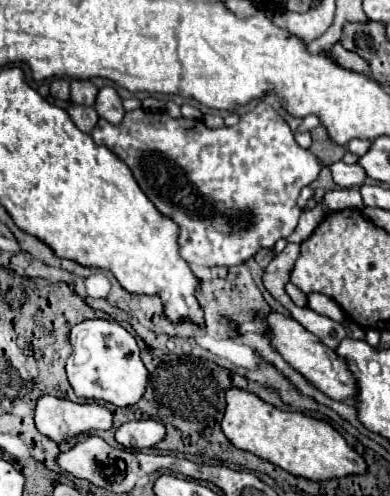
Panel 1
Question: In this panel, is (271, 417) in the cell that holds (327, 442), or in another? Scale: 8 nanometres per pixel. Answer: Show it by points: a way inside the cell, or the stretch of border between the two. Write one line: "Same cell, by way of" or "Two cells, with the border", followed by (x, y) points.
Same cell, by way of (300, 432)

